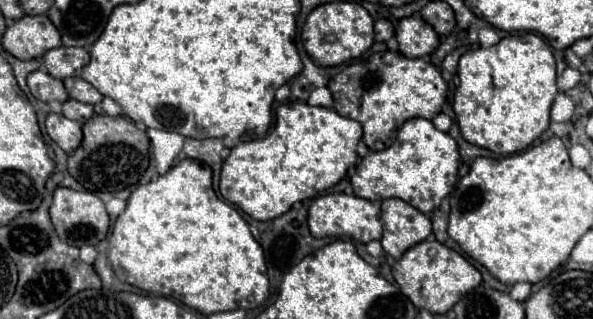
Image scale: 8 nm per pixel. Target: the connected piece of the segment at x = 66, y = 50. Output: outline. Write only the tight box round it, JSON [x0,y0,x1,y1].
[43,47,89,79]

